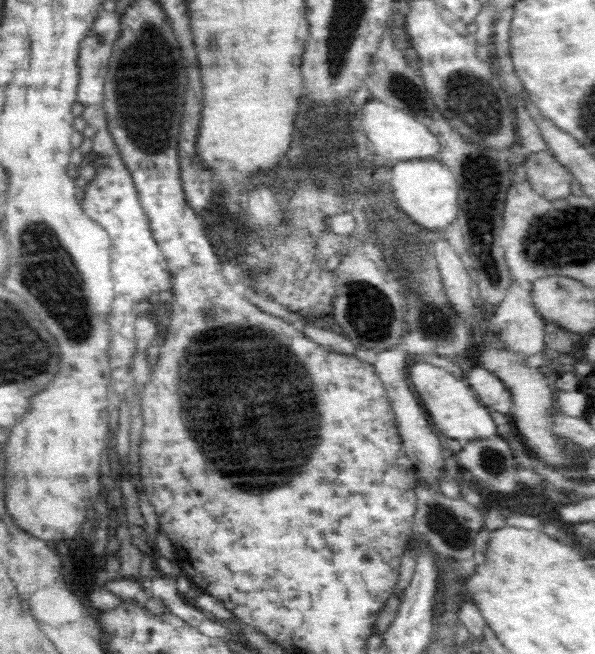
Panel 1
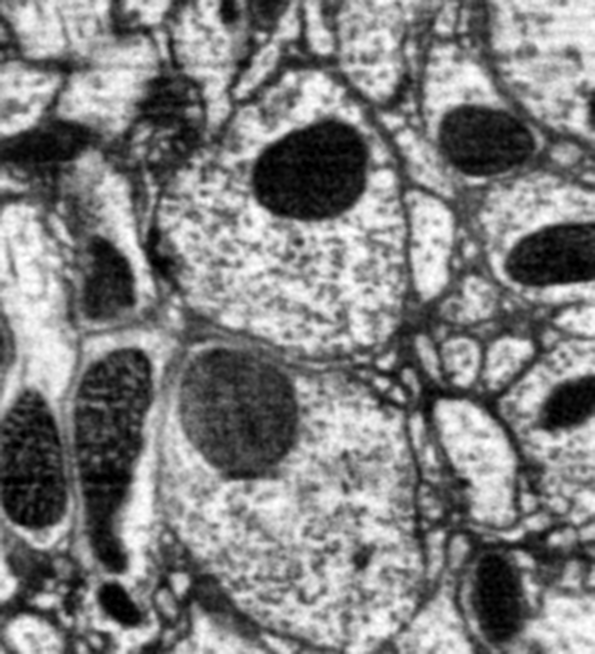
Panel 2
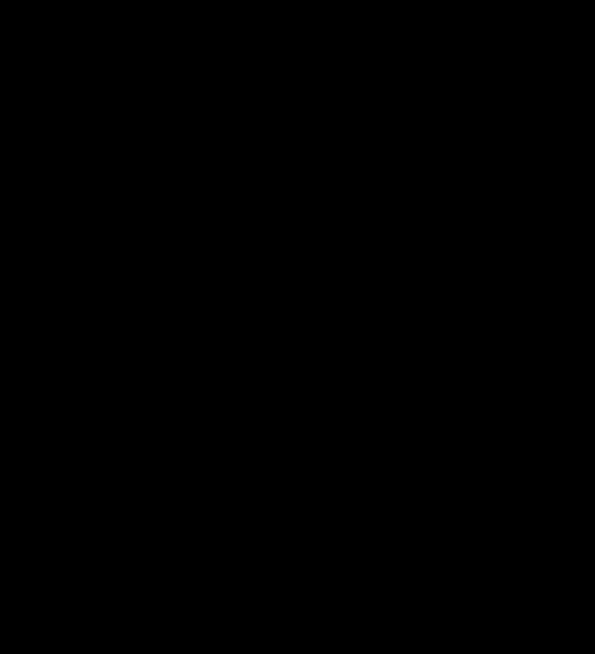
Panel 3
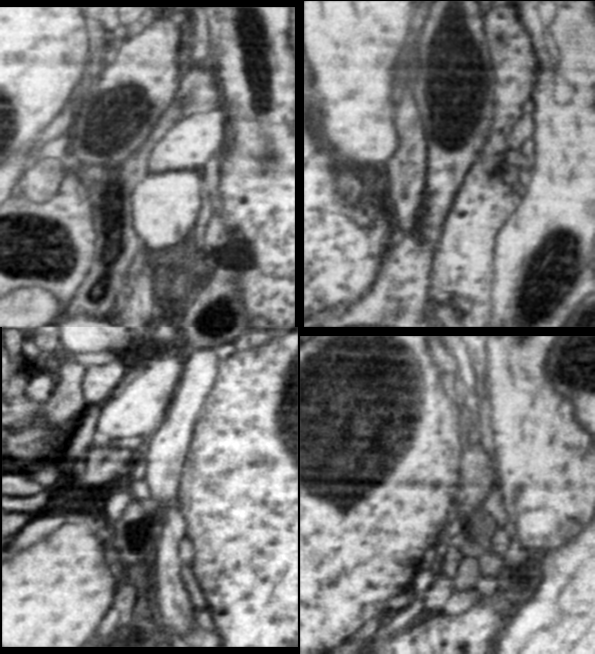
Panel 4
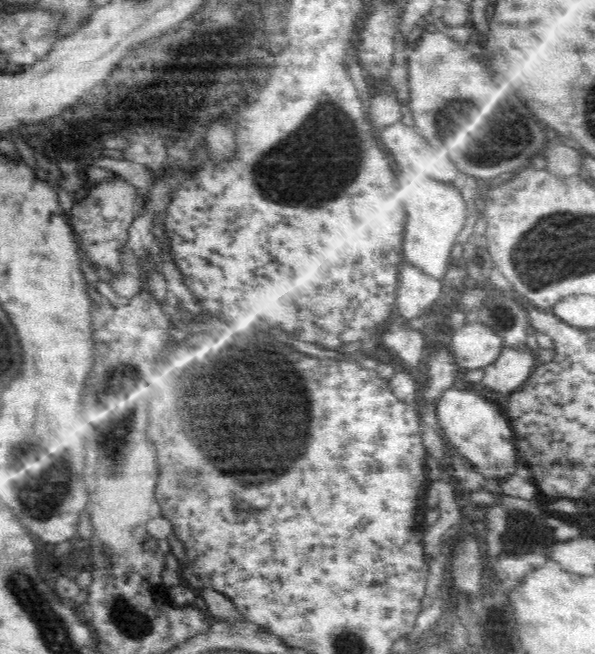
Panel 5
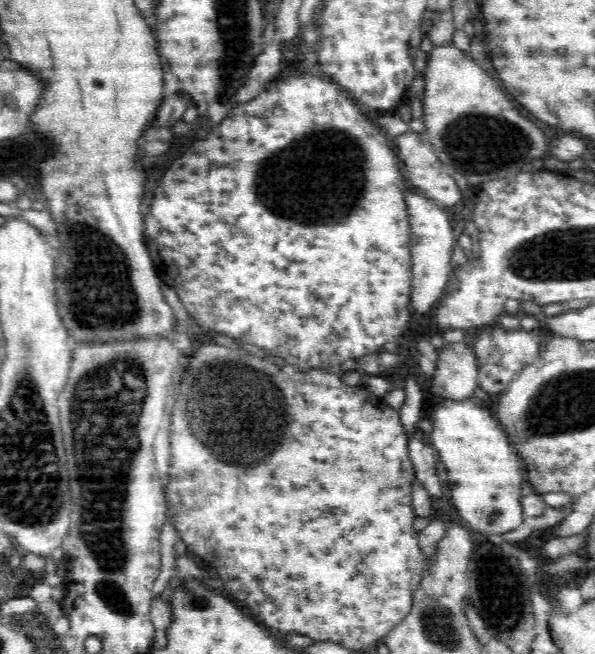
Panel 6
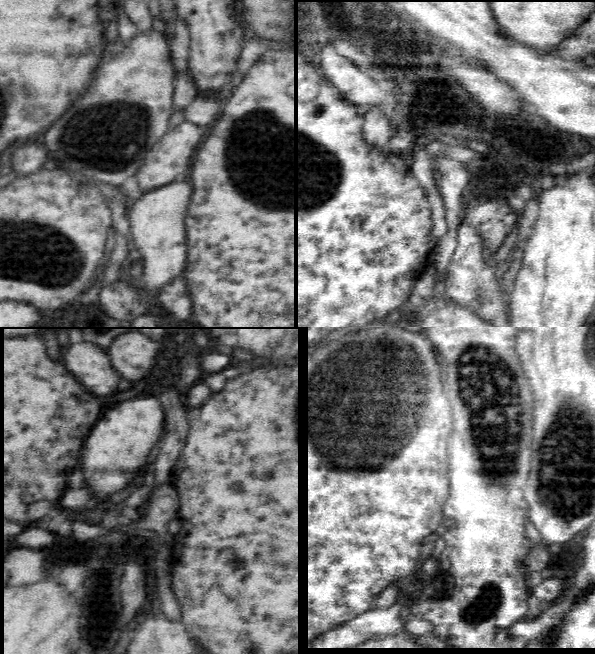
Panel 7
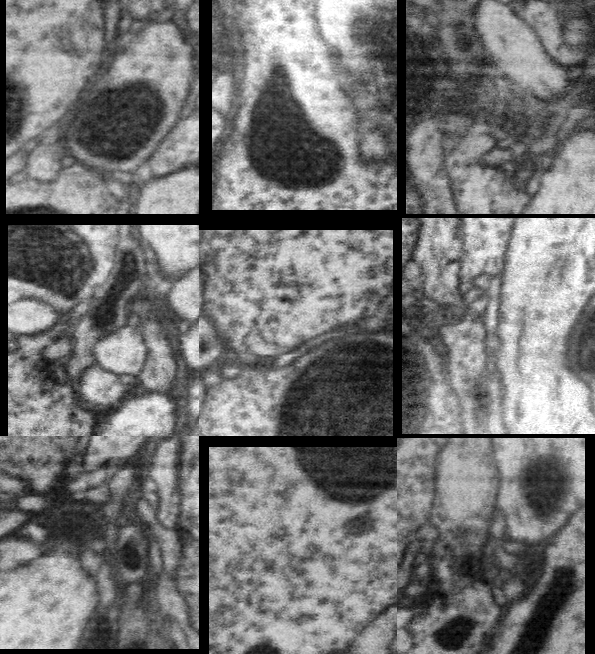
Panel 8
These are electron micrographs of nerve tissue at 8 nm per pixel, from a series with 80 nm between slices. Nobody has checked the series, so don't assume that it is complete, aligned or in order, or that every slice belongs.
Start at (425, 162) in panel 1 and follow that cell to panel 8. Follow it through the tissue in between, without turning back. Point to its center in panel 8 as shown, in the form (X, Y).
(168, 209)

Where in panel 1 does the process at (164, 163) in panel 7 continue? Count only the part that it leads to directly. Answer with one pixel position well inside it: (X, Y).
(394, 135)

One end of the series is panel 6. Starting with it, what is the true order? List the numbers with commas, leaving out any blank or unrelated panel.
6, 2, 7, 5, 8, 4, 1

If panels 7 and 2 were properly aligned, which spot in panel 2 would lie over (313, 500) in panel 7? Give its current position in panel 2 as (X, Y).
(291, 507)

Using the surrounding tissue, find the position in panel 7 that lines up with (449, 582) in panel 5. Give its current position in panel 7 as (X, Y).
(152, 587)

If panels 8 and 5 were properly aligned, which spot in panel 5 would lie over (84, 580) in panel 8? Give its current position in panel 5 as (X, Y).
(514, 582)

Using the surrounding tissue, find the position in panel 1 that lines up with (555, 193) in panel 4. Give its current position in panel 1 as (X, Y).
(45, 193)

